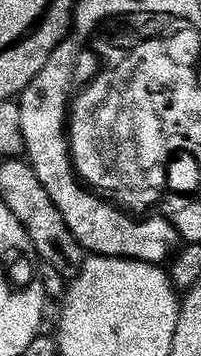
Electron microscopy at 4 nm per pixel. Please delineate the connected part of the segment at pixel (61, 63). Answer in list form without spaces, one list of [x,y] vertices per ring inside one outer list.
[[[59,45],[49,59],[48,66],[32,80],[30,87],[26,87],[18,98],[22,111],[22,131],[27,160],[38,175],[46,195],[50,195],[54,207],[58,207],[72,236],[89,254],[163,266],[165,264],[163,261],[177,252],[178,234],[174,226],[169,223],[161,223],[162,225],[142,223],[134,227],[123,212],[104,209],[104,205],[96,205],[96,201],[84,197],[85,186],[81,184],[73,170],[70,141],[66,136],[70,115],[64,109],[64,101],[70,99],[68,76],[74,75],[73,55],[73,45]]]

